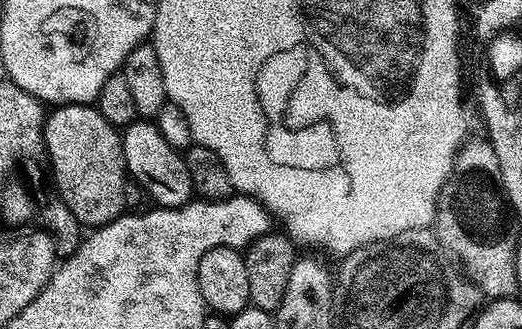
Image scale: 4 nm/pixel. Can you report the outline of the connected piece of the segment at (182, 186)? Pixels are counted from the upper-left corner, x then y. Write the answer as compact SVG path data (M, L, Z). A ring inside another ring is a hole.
M137 118L135 123L123 128L124 166L127 174L149 195L153 204L161 207L180 207L193 198L190 173L186 169L183 154L162 137L155 122Z

